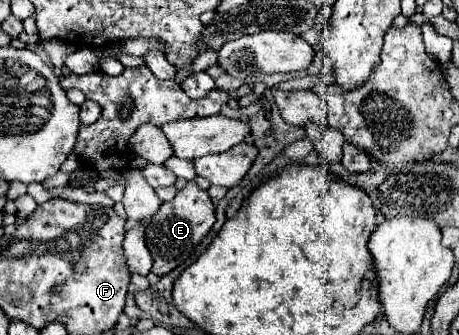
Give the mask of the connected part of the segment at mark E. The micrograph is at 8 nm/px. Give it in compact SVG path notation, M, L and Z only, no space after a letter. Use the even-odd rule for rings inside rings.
M192 181L182 191L178 191L178 195L172 201L162 203L160 211L146 225L146 245L154 259L152 273L162 277L170 273L172 269L176 269L180 263L184 263L194 251L194 247L202 241L202 237L212 229L214 221L216 221L214 203L208 191L200 189Z

